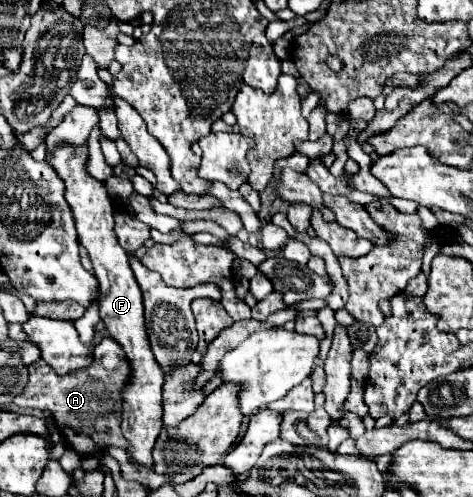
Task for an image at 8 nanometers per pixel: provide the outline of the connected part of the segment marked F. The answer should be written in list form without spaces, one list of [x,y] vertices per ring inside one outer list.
[[[57,145],[51,151],[51,167],[57,171],[57,175],[65,181],[65,199],[73,209],[75,221],[77,221],[77,233],[81,245],[87,249],[95,277],[99,281],[99,317],[109,331],[109,335],[121,345],[127,361],[131,361],[131,381],[125,385],[121,399],[121,431],[125,439],[129,441],[127,455],[129,461],[143,465],[147,469],[153,469],[153,445],[159,437],[159,431],[163,427],[163,371],[159,363],[155,361],[150,348],[149,339],[145,327],[144,306],[142,292],[139,285],[135,285],[135,277],[129,267],[127,253],[119,247],[115,233],[113,233],[113,199],[109,197],[105,183],[91,177],[87,173],[87,157],[89,149],[87,145]]]

